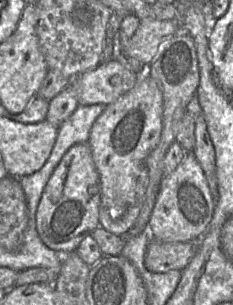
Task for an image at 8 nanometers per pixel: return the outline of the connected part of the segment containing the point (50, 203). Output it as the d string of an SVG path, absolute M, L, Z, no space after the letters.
M88 142L71 146L52 172L36 213L40 239L50 249L61 253L76 251L80 242L100 226L100 176Z

